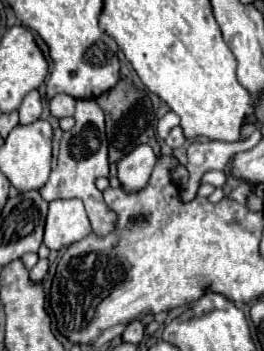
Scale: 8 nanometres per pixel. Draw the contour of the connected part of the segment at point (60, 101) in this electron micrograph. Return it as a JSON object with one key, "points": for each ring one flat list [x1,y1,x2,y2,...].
{"points":[[65,93,55,95,51,99,51,103,49,103,49,109,51,109,51,115,57,117,57,119,73,115,73,111,75,111,75,99,71,95,65,95]]}

